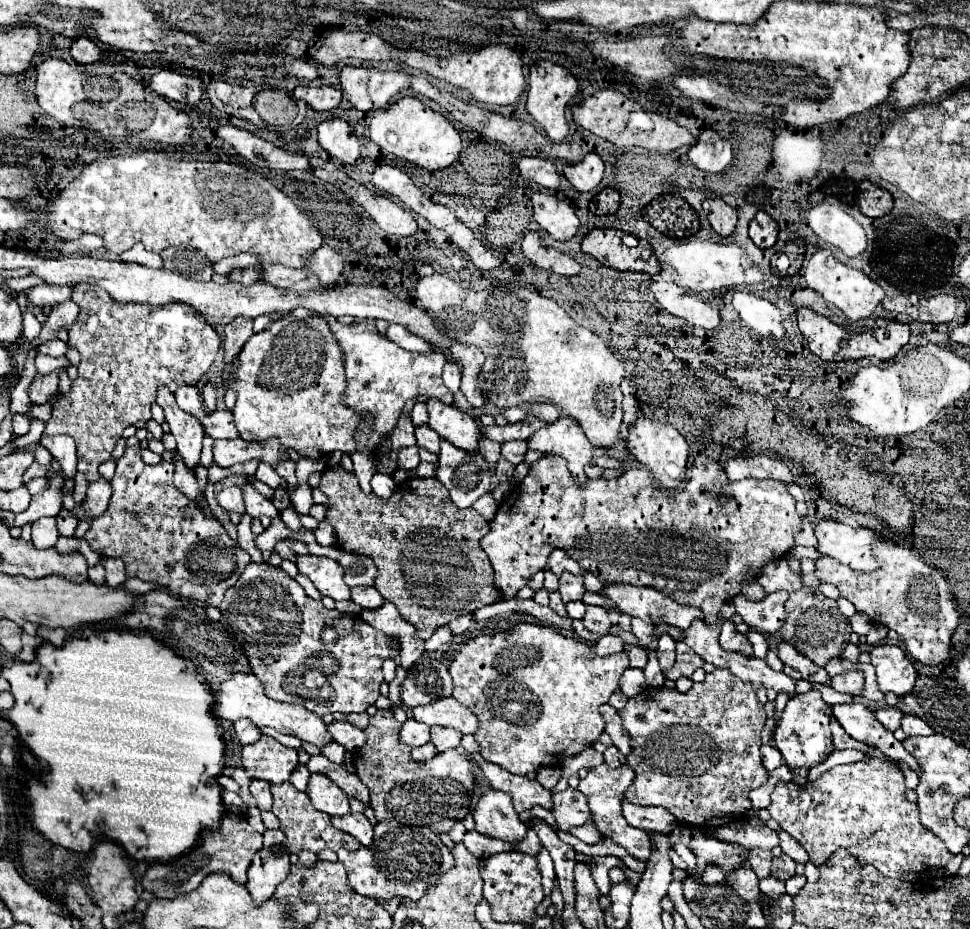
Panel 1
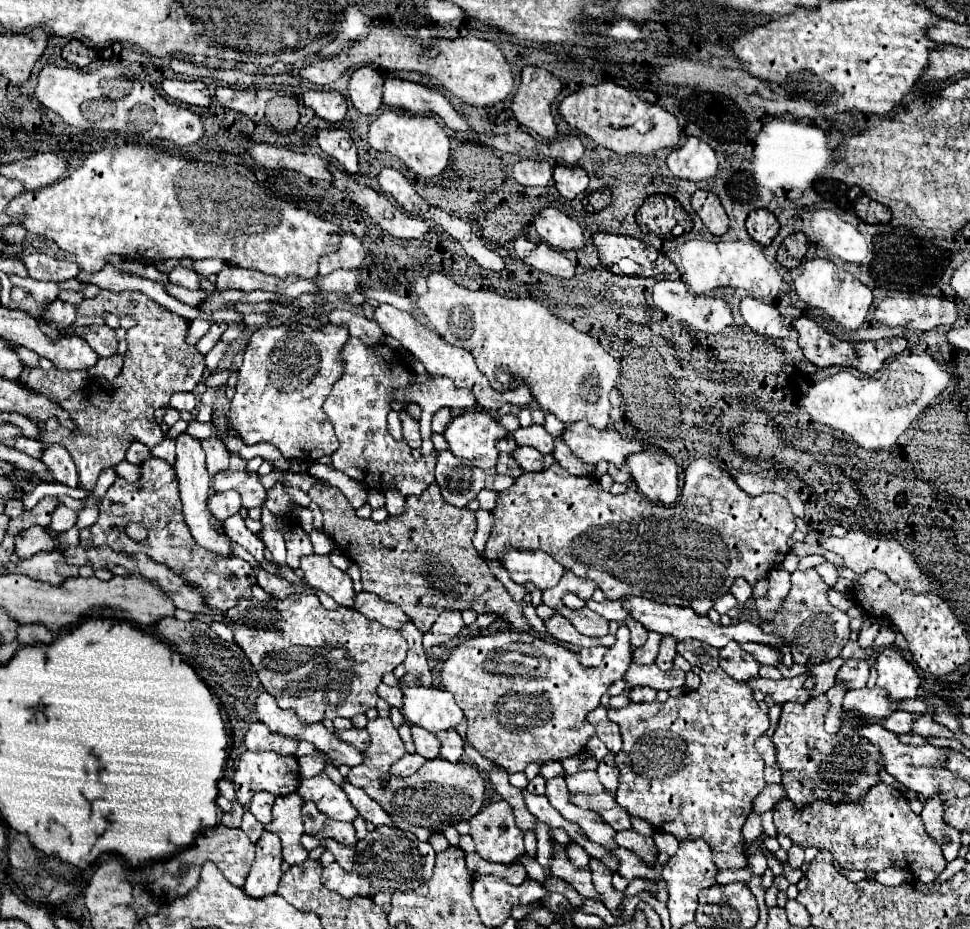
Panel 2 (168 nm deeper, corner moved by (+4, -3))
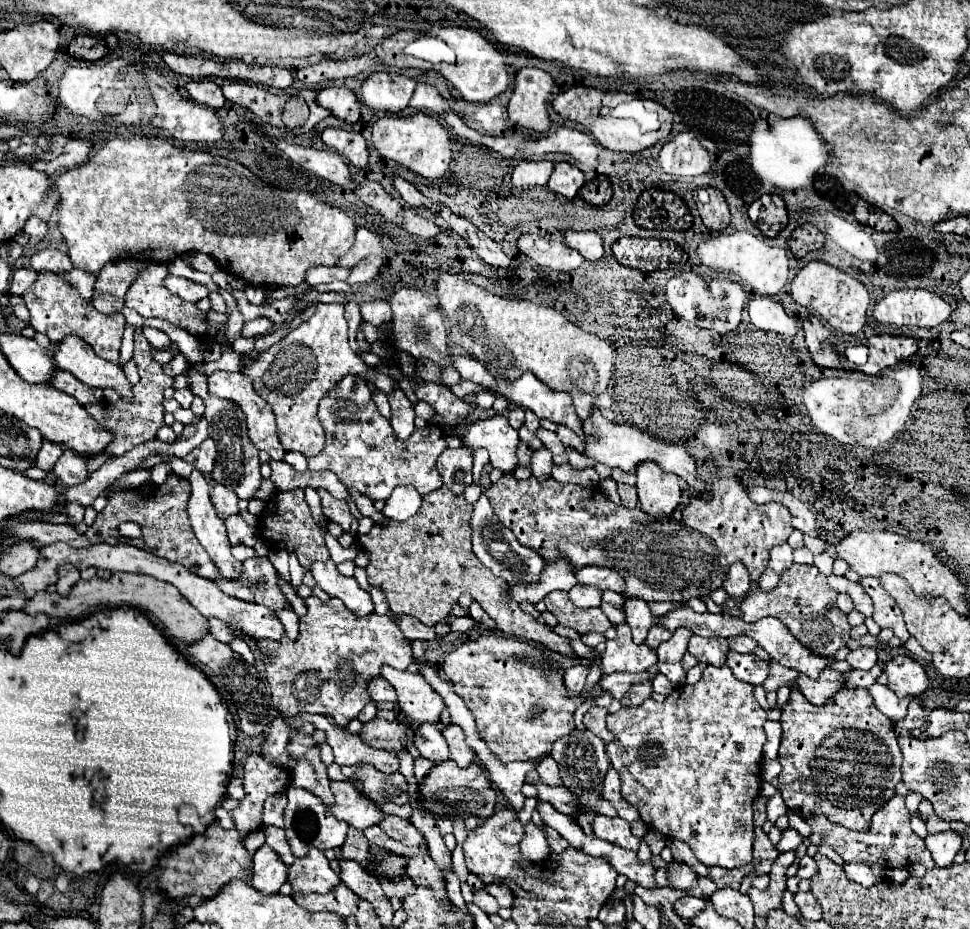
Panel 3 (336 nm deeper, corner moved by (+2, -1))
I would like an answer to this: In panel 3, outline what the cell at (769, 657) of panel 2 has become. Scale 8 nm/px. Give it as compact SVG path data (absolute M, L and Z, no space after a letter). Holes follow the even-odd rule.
M734 636L734 638L728 638L728 644L734 652L742 652L742 654L752 654L758 644L752 640L752 638L746 638L746 636Z

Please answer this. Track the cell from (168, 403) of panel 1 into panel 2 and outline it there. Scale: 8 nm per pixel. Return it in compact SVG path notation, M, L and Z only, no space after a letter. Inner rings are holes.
M180 434L176 438L176 464L174 470L178 474L180 480L180 498L182 498L182 514L184 514L184 522L190 528L192 538L206 548L208 552L214 552L218 556L232 556L232 548L230 548L230 540L226 538L226 534L222 532L222 522L216 520L210 510L208 510L208 498L210 498L210 474L204 466L204 450L200 446L200 440L188 436L188 434Z

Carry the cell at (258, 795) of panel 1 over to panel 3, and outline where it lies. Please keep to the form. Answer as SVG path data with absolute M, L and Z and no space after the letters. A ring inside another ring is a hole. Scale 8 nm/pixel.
M276 794L270 796L264 802L264 814L262 814L262 822L264 826L282 826L284 824L284 808L286 808L286 794Z

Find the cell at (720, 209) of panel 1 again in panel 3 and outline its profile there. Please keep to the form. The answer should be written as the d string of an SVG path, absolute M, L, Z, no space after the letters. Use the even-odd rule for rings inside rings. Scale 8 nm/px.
M706 188L706 190L710 194L710 202L708 204L696 202L698 212L700 212L702 222L706 224L708 230L718 230L720 232L730 224L730 212L728 212L726 200L724 200L720 190L716 190L716 188Z

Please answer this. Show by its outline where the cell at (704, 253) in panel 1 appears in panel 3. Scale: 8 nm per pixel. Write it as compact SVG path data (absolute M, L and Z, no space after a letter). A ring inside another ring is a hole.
M752 232L720 234L712 240L700 242L696 248L696 258L700 266L712 272L712 276L730 276L758 294L778 294L788 284L788 246L778 248L776 238L766 238Z

